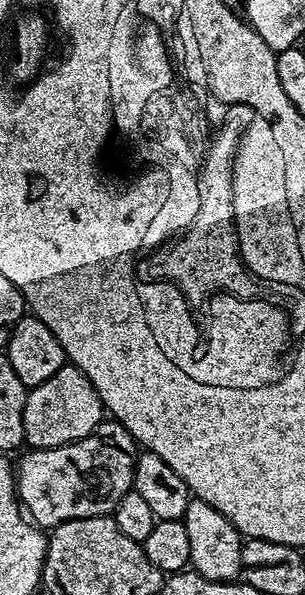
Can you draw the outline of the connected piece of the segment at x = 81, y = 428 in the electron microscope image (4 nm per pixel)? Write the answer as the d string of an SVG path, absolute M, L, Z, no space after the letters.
M70 362L65 363L54 378L46 378L37 388L29 391L24 411L24 444L29 449L57 448L91 436L105 419L106 409L98 398L90 378Z

